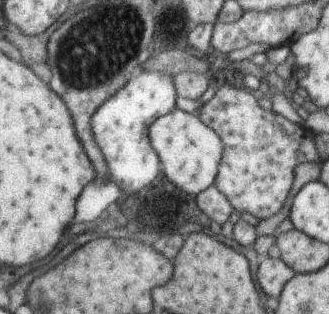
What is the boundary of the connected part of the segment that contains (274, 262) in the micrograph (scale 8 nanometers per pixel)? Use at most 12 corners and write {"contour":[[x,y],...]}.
{"contour":[[269,255],[260,259],[258,283],[279,297],[295,267]]}

